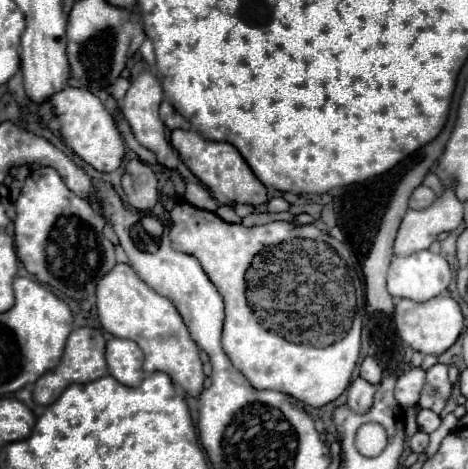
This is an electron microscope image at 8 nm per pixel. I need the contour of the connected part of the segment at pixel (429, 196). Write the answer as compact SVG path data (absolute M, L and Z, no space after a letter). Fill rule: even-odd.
M418 186L418 188L412 192L408 206L410 206L410 208L426 208L426 206L430 206L430 204L434 202L434 198L436 198L436 194L434 194L428 186Z

